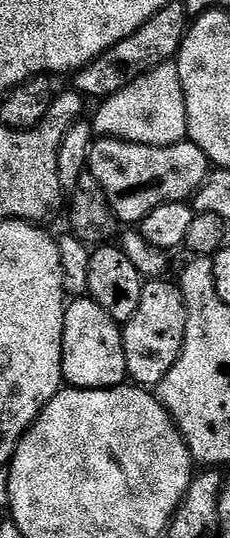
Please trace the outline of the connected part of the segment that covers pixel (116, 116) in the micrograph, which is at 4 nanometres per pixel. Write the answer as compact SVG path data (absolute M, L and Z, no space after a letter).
M165 62L163 66L157 66L144 76L132 80L132 84L128 84L128 88L116 92L99 106L102 107L98 110L98 118L102 123L97 123L96 130L101 137L123 138L125 142L148 144L149 146L174 146L187 137L184 88L180 84L180 72L174 62Z

